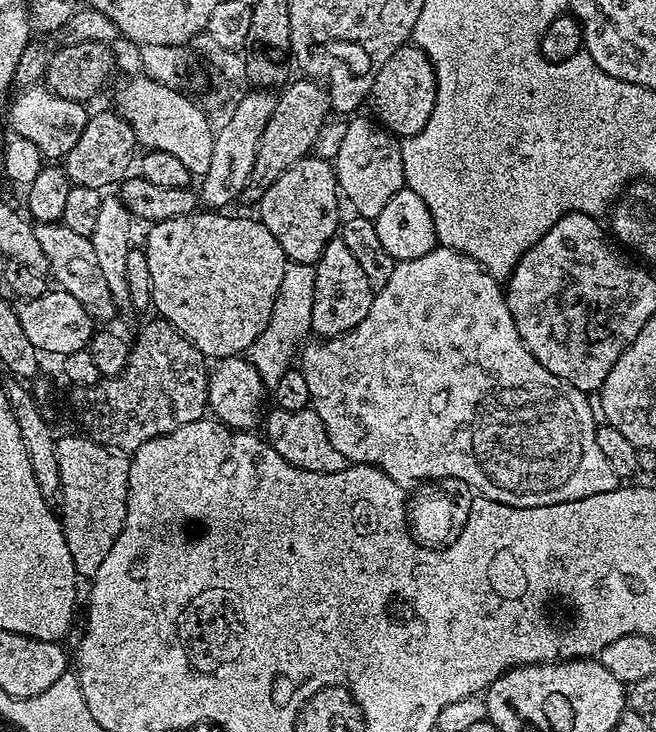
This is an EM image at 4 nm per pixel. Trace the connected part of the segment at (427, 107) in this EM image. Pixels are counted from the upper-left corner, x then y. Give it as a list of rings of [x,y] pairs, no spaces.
[[[407,44],[390,56],[378,72],[368,99],[375,119],[395,137],[408,139],[429,121],[437,100],[437,78],[432,60],[415,44]]]

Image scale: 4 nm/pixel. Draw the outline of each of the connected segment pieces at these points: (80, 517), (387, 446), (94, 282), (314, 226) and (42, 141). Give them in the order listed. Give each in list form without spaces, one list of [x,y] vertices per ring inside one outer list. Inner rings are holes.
[[[61,435],[56,442],[60,471],[58,512],[77,573],[91,578],[102,566],[102,558],[110,554],[110,546],[114,546],[126,522],[129,457],[80,436]]]
[[[437,246],[430,254],[422,254],[422,258],[399,261],[394,274],[390,274],[390,282],[386,282],[386,286],[373,295],[370,314],[366,314],[366,318],[362,318],[354,330],[316,342],[320,344],[312,343],[305,343],[298,356],[300,373],[306,378],[306,386],[310,386],[310,407],[318,414],[318,418],[322,418],[322,426],[326,426],[326,434],[334,450],[346,454],[346,458],[353,464],[369,464],[380,468],[390,478],[401,482],[461,479],[473,493],[515,508],[574,502],[578,498],[606,494],[618,487],[618,478],[614,470],[610,470],[610,462],[606,462],[602,450],[598,450],[596,445],[597,424],[588,405],[588,396],[562,382],[562,378],[550,374],[546,366],[536,361],[534,354],[530,354],[528,347],[520,340],[518,326],[514,326],[508,297],[501,281],[492,277],[477,260],[464,252]]]
[[[62,222],[58,224],[39,224],[35,227],[36,237],[42,245],[45,263],[53,281],[61,291],[68,292],[82,302],[87,312],[95,321],[110,319],[118,310],[107,289],[106,278],[103,277],[95,255],[91,237],[77,234]]]
[[[309,154],[294,162],[294,166],[287,168],[259,195],[258,219],[274,238],[278,238],[278,246],[282,246],[284,255],[294,264],[315,264],[342,223],[342,196],[338,191],[333,161]]]
[[[28,86],[25,92],[20,92],[12,100],[8,108],[8,120],[12,123],[12,132],[17,136],[26,138],[38,146],[41,157],[52,162],[63,161],[64,155],[78,141],[84,139],[84,127],[88,121],[90,112],[81,101],[67,100],[58,94],[54,94],[46,86]],[[40,87],[40,88],[36,88]]]

